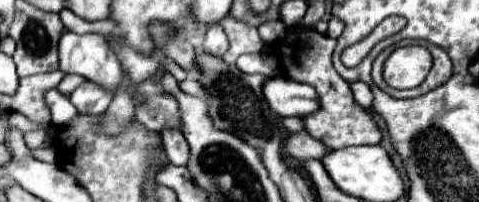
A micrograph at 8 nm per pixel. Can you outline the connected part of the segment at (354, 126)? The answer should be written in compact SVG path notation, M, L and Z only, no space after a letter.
M295 29L285 39L281 39L275 47L285 75L299 83L313 85L319 93L319 103L321 103L319 111L303 119L307 133L323 141L329 149L343 149L349 145L375 145L381 141L381 129L377 127L373 115L367 109L363 109L359 103L355 103L349 83L341 75L337 75L331 63L335 45L337 45L335 39L325 37L317 31Z

